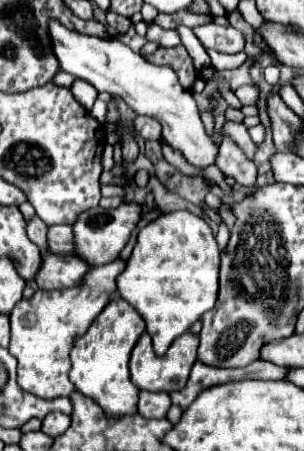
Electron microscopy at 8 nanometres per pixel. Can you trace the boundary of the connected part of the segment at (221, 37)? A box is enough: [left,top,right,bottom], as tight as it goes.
[193,23,245,55]

